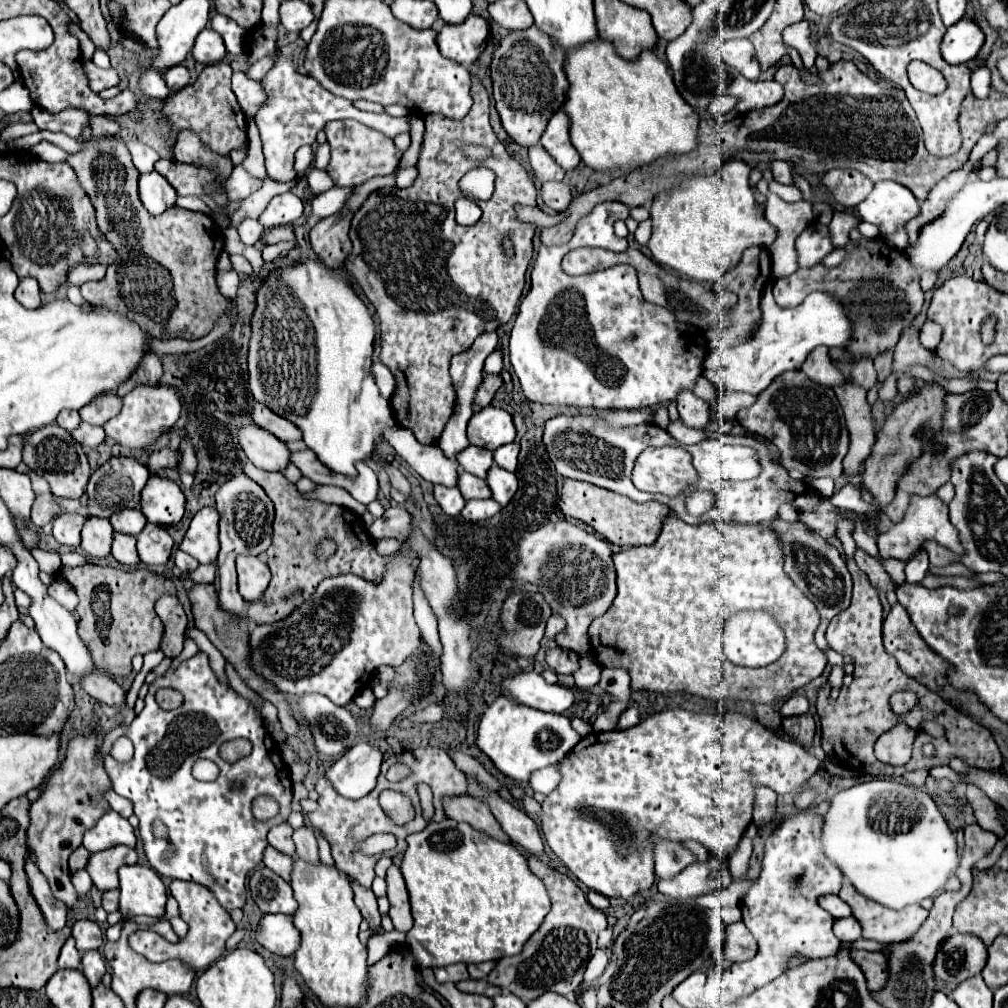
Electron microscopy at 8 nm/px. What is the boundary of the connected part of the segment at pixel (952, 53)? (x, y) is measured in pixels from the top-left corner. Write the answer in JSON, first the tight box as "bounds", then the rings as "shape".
{"bounds":[941,19,985,65],"shape":[[[961,19],[959,23],[947,29],[941,43],[941,55],[951,65],[967,63],[979,53],[983,43],[985,43],[985,35],[981,27],[969,19]]]}

